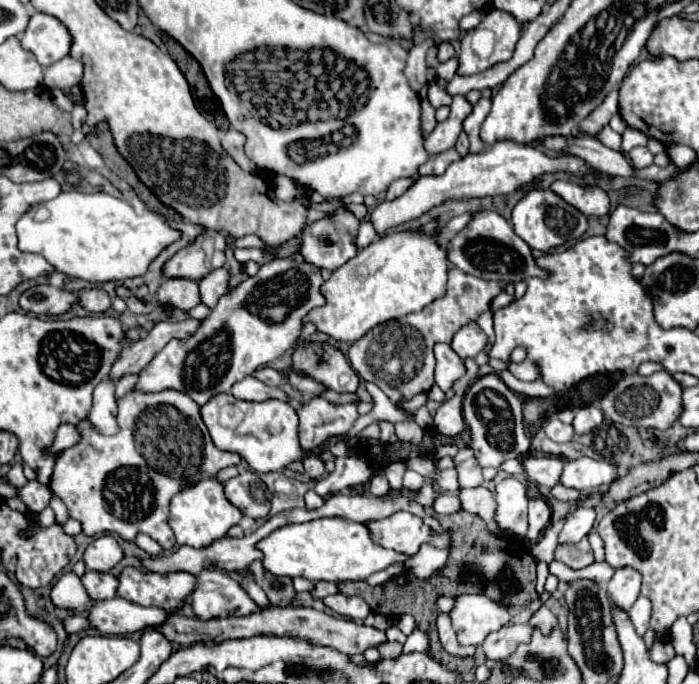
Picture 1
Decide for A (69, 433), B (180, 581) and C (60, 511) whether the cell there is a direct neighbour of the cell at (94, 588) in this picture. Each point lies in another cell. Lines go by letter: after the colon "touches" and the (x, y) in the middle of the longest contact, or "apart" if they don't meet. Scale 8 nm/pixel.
A: apart
B: touches (117, 587)
C: apart

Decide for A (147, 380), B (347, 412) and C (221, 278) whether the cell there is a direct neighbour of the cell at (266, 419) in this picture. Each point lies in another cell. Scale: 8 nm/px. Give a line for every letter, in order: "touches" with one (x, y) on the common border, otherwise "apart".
A: touches (215, 396)
B: touches (297, 433)
C: apart

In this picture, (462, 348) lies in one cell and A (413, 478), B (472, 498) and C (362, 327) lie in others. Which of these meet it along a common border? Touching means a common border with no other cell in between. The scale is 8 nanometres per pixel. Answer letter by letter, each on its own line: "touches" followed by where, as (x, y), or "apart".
A: apart
B: apart
C: apart

